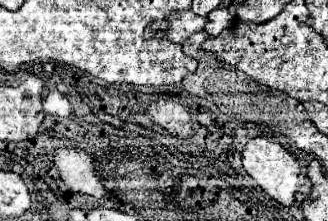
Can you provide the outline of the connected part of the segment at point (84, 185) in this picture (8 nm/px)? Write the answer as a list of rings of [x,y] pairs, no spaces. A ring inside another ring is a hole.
[[[72,148],[54,150],[54,166],[60,178],[68,184],[71,193],[82,193],[96,200],[110,196],[110,190],[102,184],[98,176],[94,158],[88,152],[74,152]]]

